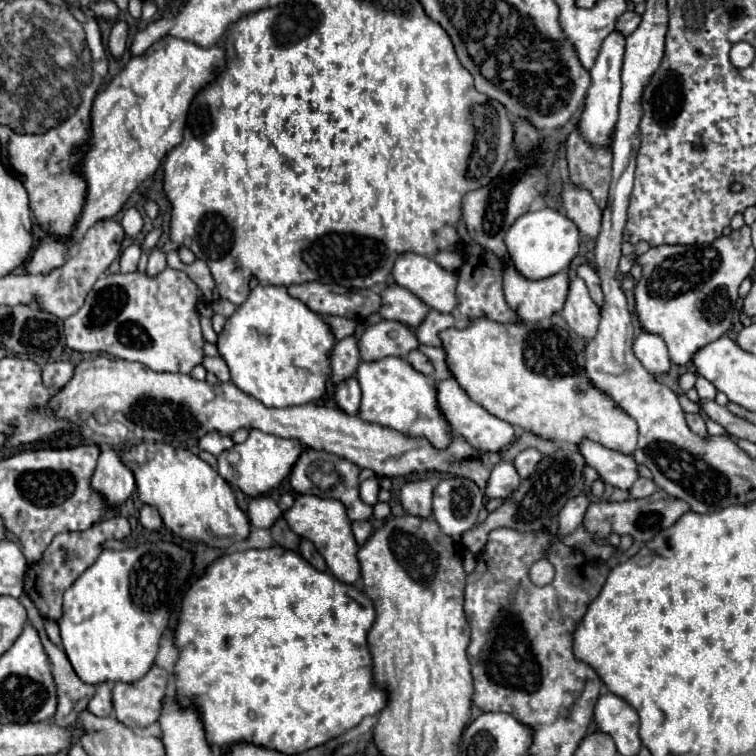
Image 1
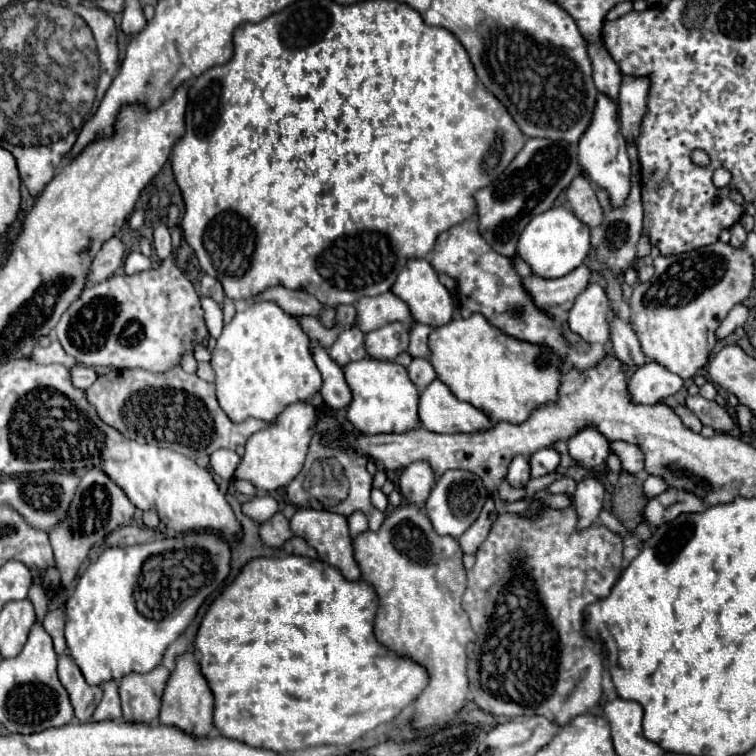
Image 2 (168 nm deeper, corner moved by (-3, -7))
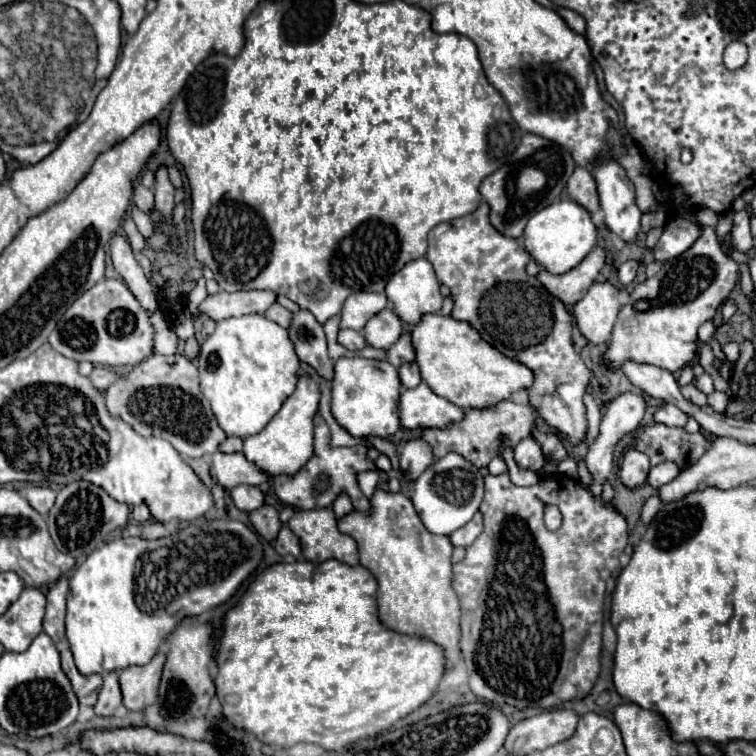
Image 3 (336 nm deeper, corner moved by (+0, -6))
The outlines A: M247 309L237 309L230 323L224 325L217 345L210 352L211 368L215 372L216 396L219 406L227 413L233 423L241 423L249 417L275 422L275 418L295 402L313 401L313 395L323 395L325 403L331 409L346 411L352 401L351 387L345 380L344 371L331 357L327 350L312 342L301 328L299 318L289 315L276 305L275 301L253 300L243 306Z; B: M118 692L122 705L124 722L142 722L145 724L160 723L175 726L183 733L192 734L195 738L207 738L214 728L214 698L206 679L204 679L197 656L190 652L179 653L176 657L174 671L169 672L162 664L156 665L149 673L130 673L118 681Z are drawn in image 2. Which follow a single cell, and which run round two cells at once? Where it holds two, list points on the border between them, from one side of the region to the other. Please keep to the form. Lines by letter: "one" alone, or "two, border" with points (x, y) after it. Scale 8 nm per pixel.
A: two, border (311, 341), (309, 345), (310, 353), (321, 375), (319, 394)
B: two, border (170, 672), (162, 692), (157, 722)

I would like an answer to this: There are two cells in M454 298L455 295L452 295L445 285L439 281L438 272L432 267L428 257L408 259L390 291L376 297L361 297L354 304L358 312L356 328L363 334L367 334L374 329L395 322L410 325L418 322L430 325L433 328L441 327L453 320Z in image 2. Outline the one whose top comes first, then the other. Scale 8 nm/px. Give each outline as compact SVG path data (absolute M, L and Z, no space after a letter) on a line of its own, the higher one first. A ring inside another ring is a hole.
M428 257L406 260L403 270L399 273L395 284L392 285L391 292L407 303L409 310L411 310L411 316L414 317L414 322L436 328L453 320L455 295L452 295L445 285L441 284L438 272L432 267Z
M391 290L376 297L361 297L354 307L358 312L356 328L363 334L389 325L389 323L414 324L414 317L411 316L407 303L396 297Z

